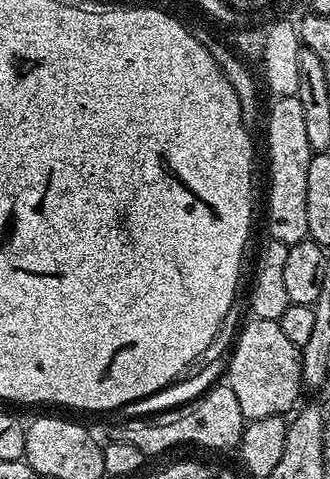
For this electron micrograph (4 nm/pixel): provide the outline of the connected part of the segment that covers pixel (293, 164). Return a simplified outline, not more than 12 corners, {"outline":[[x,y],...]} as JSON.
{"outline":[[296,95],[268,111],[268,235],[308,238],[313,149]]}

